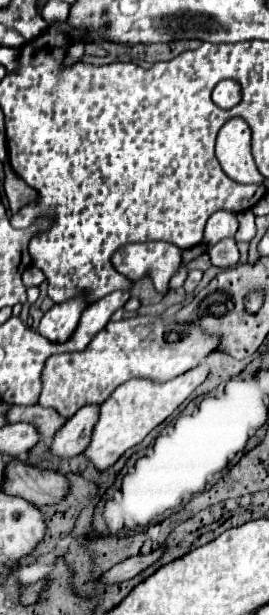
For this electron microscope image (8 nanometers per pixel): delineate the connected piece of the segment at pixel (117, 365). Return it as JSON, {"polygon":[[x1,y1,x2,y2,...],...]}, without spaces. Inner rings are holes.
{"polygon":[[134,316,120,322,108,322,82,352,54,354,46,360,42,372,40,402,70,418,86,404,102,404,120,384,132,378,150,378,154,382,172,380,200,364,202,358,218,348,218,338,198,330,194,322,174,322,156,316]]}

